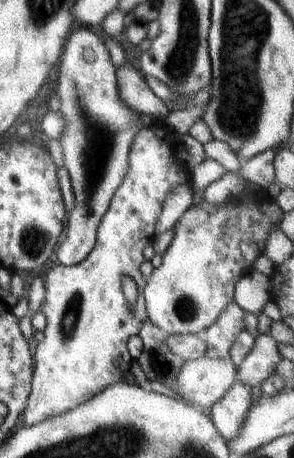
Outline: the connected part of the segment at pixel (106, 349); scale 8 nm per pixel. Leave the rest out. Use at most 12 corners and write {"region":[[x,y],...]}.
{"region":[[177,132],[135,136],[95,248],[45,280],[43,341],[18,426],[120,383]]}

